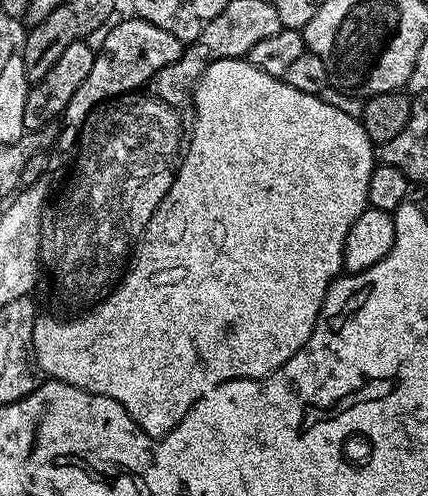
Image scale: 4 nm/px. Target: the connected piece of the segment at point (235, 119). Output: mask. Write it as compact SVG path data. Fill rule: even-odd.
M245 58L238 60L218 60L203 71L193 85L195 91L195 129L190 129L189 143L185 155L175 173L175 181L157 206L153 218L149 218L147 228L139 237L129 267L119 282L119 287L99 301L94 308L75 314L72 320L58 320L55 316L40 315L33 326L33 352L39 363L40 373L52 380L77 386L94 396L113 398L121 402L125 410L137 422L146 436L166 436L189 414L189 410L210 388L230 380L259 380L273 374L313 334L313 326L325 302L327 288L331 281L344 271L343 251L349 226L369 207L369 174L373 174L377 163L377 148L369 134L365 134L362 119L350 116L343 108L330 104L323 96L301 94L293 90L280 77L257 70Z

